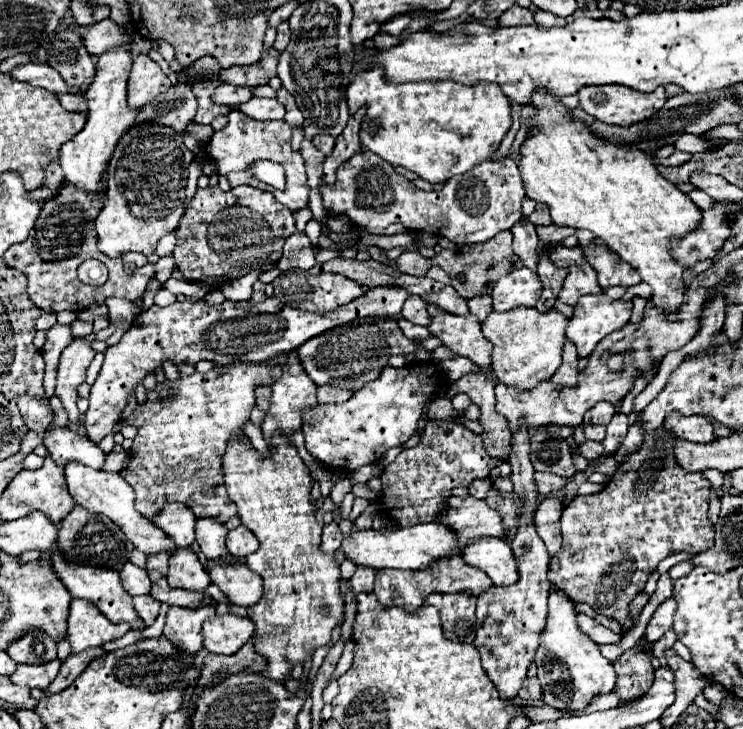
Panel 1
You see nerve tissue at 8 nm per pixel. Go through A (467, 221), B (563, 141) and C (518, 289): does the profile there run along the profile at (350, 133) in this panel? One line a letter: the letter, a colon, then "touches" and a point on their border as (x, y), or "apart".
A: touches (338, 167)
B: apart
C: apart

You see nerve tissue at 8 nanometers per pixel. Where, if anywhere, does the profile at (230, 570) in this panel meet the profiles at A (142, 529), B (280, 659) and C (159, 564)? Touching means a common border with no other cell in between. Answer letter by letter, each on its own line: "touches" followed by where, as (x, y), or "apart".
A: apart
B: touches (260, 577)
C: apart

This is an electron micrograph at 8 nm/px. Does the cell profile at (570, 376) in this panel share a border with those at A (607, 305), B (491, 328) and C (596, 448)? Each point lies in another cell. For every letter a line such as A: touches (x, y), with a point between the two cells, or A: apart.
A: touches (575, 347)
B: touches (561, 359)
C: apart

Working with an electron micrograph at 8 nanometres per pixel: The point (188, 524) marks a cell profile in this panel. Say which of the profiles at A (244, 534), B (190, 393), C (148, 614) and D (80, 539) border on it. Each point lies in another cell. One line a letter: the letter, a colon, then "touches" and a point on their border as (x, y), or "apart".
A: apart
B: touches (180, 503)
C: apart
D: apart

